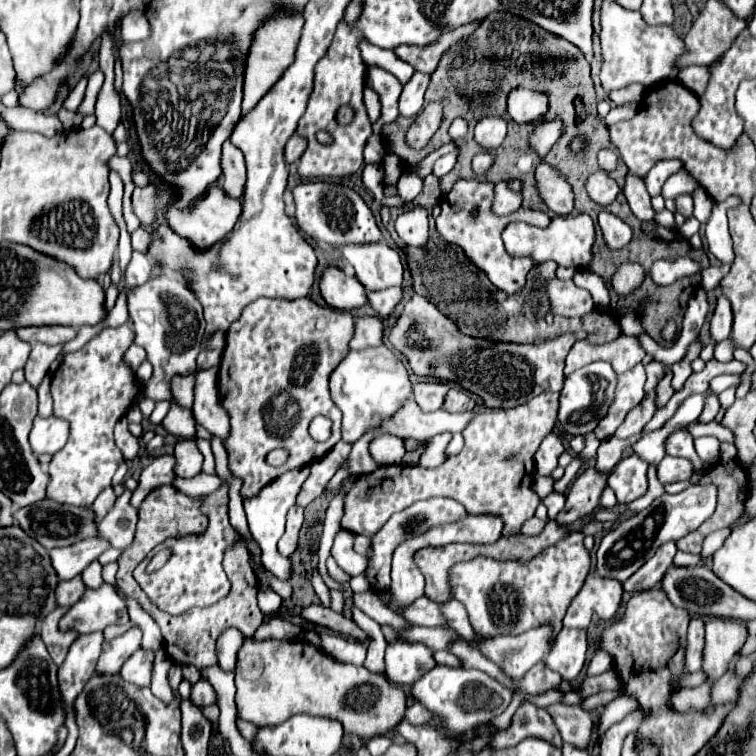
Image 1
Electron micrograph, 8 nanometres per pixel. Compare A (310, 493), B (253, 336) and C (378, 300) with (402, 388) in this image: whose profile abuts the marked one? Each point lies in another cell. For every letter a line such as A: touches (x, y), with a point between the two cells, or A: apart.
A: touches (347, 441)
B: touches (330, 395)
C: apart

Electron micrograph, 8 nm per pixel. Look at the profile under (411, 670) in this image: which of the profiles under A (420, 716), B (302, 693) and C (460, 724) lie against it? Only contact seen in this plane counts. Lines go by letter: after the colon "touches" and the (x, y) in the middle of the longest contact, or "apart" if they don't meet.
A: apart
B: touches (393, 682)
C: touches (423, 675)

